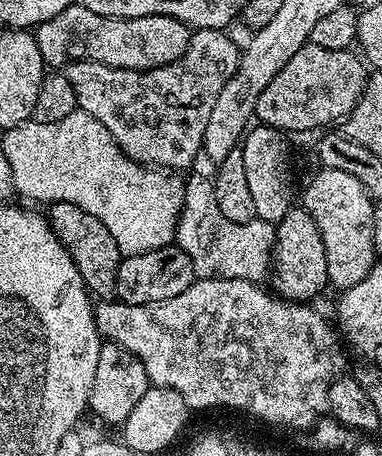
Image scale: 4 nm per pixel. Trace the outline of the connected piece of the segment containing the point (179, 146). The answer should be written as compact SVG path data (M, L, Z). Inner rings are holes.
M198 28L178 60L145 72L74 60L63 75L75 89L78 109L99 118L126 156L162 170L181 170L177 168L191 167L193 159L202 155L203 134L215 98L219 98L219 90L227 86L241 61L239 44L237 48L229 34L220 28Z

